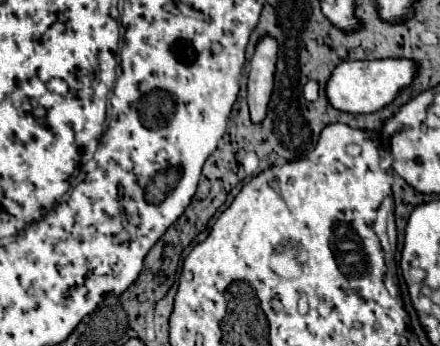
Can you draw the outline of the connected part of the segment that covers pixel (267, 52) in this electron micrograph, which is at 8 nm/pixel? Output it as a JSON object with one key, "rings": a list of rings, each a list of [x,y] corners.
{"rings":[[[266,36],[256,46],[256,52],[250,62],[248,104],[250,104],[250,116],[254,122],[260,122],[266,116],[268,100],[272,94],[274,70],[276,70],[276,50],[278,50],[276,40]]]}

